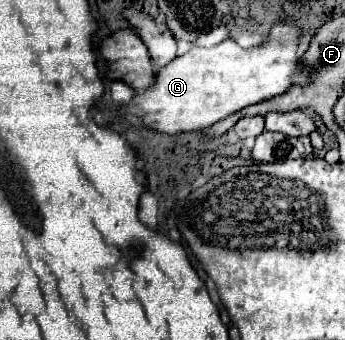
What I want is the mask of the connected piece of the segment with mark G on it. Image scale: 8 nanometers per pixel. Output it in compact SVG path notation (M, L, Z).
M279 22L269 30L263 44L245 52L235 40L225 40L213 48L193 48L161 68L157 82L145 92L135 94L121 114L141 116L147 126L165 134L191 132L209 128L247 106L281 96L291 86L309 86L317 70L305 68L297 58L301 38L299 26Z

